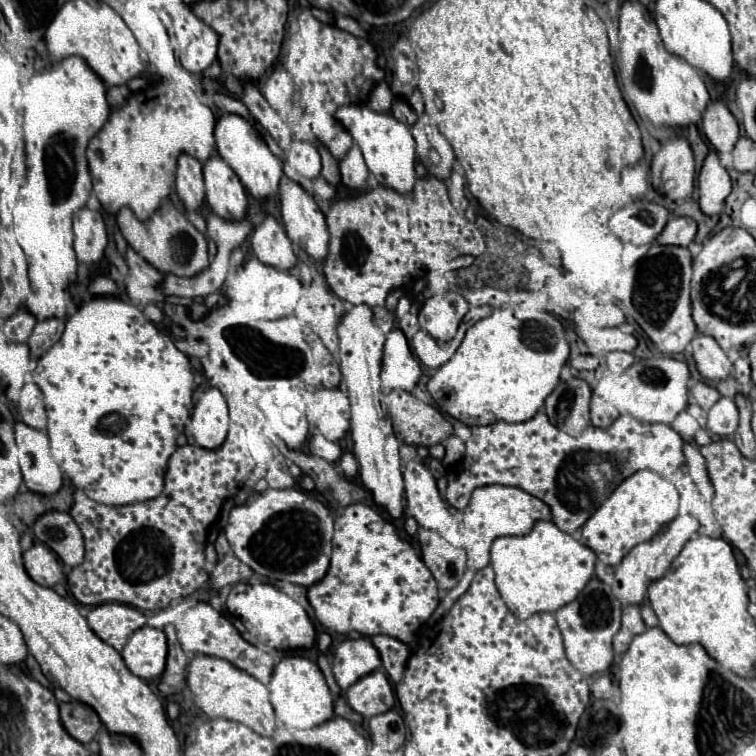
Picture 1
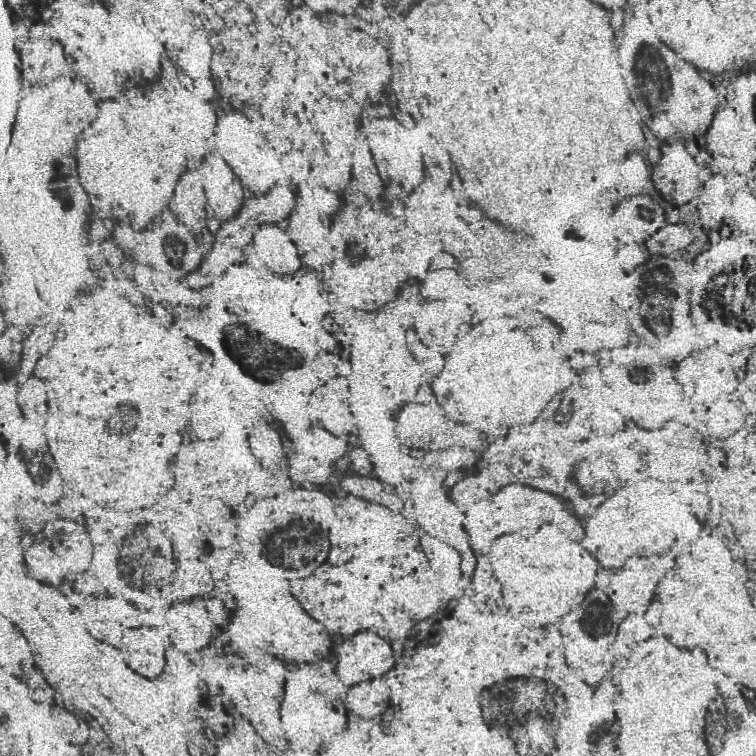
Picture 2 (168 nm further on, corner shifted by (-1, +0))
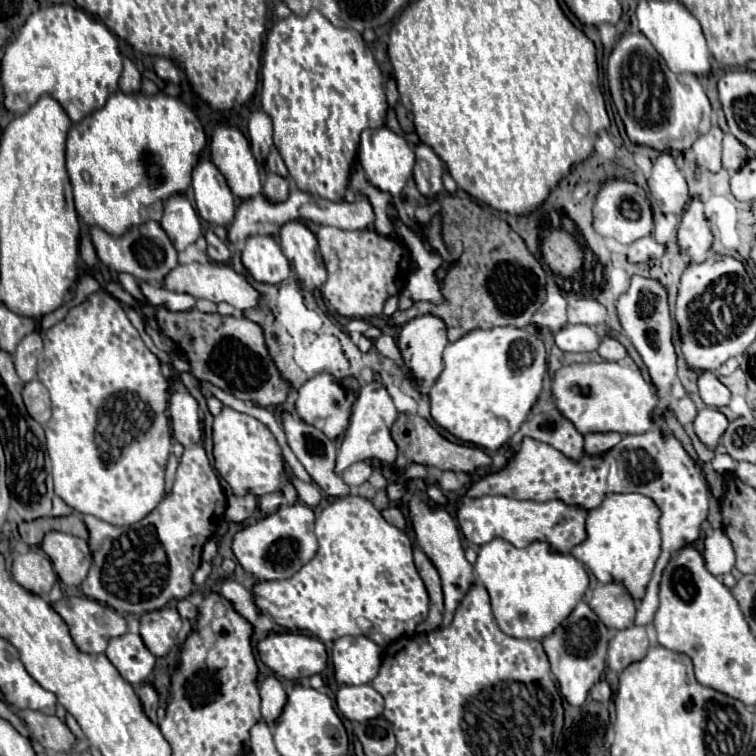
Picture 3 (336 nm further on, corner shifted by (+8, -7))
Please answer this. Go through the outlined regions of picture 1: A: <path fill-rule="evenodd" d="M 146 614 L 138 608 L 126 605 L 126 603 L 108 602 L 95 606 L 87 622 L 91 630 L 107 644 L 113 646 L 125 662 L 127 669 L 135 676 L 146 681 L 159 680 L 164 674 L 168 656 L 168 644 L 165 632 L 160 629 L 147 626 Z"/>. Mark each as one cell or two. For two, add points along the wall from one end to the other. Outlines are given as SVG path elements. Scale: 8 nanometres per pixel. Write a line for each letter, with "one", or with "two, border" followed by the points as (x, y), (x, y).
A: two, border (146, 625), (139, 627), (128, 638), (119, 652)

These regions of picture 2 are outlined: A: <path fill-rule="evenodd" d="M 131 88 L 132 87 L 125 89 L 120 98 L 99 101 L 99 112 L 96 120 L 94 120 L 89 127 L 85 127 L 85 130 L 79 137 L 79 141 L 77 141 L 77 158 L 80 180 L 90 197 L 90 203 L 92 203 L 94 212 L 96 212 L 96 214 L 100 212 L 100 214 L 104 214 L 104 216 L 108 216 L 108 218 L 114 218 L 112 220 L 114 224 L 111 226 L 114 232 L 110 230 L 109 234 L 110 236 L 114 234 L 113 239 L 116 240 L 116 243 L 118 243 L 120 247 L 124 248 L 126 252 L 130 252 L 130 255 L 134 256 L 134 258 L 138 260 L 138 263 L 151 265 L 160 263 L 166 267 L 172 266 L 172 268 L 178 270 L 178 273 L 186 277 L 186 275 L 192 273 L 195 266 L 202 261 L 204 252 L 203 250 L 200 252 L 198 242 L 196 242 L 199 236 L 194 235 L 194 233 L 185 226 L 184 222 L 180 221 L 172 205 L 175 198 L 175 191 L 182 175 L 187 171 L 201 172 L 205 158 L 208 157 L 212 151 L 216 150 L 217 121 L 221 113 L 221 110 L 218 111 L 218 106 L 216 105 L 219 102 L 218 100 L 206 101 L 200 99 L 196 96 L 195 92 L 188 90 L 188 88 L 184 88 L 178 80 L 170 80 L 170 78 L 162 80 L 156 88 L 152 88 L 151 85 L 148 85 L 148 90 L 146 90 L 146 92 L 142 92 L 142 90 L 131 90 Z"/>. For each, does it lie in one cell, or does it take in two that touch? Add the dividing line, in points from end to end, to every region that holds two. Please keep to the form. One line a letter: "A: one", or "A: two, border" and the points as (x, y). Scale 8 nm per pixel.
A: two, border (171, 206), (167, 206), (141, 229), (137, 229), (125, 221), (117, 220), (114, 222)

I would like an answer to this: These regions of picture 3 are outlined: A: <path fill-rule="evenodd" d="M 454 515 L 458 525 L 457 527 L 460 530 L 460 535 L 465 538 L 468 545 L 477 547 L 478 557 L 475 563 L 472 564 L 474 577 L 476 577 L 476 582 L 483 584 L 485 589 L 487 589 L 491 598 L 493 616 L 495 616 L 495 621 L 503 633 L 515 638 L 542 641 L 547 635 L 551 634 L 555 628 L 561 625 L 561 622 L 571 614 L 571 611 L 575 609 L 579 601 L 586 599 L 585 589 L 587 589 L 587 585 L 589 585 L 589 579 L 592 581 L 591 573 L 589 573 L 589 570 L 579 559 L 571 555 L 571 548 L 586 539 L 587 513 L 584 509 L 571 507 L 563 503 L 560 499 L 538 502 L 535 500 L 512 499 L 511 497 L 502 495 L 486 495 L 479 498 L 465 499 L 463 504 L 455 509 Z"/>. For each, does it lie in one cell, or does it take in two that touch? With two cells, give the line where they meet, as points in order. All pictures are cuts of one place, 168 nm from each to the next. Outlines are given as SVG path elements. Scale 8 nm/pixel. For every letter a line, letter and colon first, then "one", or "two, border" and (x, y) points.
A: two, border (477, 547), (500, 537), (517, 547), (545, 540), (560, 552), (570, 552)

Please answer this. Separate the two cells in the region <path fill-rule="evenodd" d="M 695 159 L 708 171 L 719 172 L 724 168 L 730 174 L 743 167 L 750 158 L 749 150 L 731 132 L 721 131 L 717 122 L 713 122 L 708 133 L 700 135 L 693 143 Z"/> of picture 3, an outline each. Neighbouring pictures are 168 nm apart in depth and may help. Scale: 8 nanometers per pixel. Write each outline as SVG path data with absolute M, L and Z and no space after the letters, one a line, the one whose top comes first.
M713 122L711 130L693 143L697 163L708 171L719 172L722 168L722 139L725 133L725 129L721 131L717 122Z
M726 132L722 139L722 168L735 174L750 158L749 150L731 132Z

